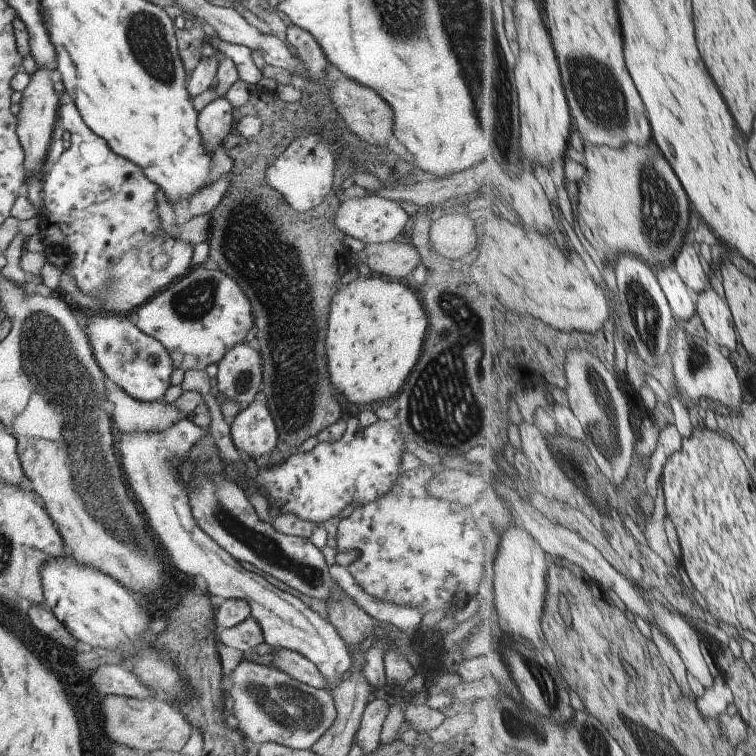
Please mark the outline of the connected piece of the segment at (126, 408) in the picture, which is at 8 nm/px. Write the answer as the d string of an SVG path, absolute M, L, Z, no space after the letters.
M118 388L108 392L107 398L114 402L112 425L121 432L160 432L187 415L170 403L136 400Z

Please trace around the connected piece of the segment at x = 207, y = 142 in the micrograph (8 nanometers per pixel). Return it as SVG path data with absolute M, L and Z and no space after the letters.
M217 96L198 113L196 124L202 136L204 148L208 152L208 158L212 158L211 155L222 146L224 140L232 132L234 122L232 108L232 104L225 96Z

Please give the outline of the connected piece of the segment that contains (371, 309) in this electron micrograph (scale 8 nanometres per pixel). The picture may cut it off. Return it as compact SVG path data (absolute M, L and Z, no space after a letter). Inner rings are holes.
M373 274L340 287L331 300L324 344L332 388L355 405L394 396L418 362L427 332L428 315L413 286Z

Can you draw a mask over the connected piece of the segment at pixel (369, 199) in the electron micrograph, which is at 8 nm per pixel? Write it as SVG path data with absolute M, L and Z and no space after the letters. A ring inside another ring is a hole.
M380 195L350 198L339 206L335 225L344 234L349 234L356 240L362 240L365 244L389 243L400 238L408 222L409 210L409 208L401 207L396 201Z

